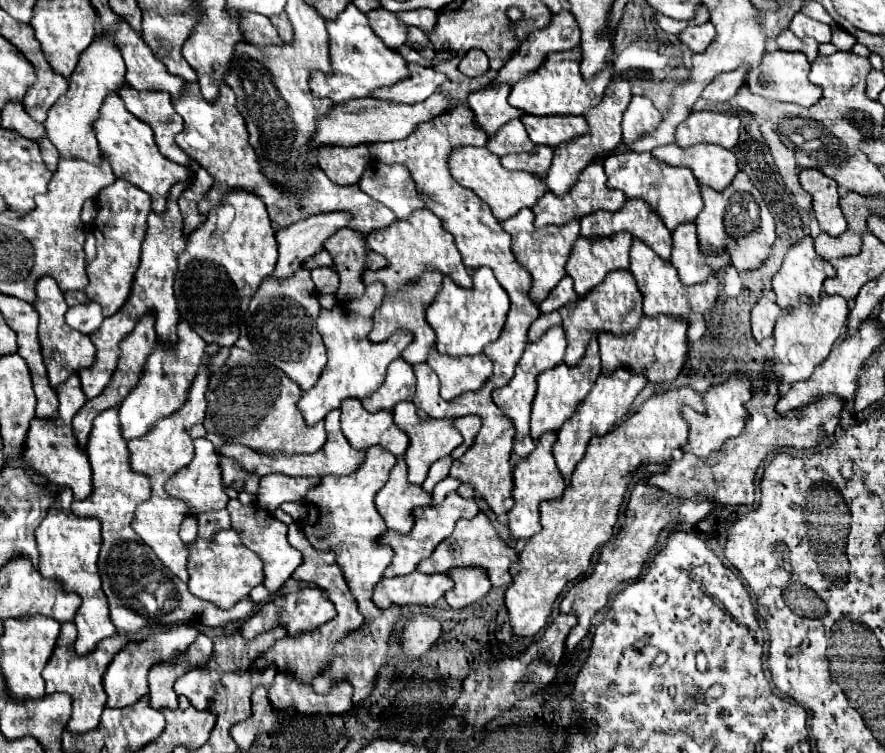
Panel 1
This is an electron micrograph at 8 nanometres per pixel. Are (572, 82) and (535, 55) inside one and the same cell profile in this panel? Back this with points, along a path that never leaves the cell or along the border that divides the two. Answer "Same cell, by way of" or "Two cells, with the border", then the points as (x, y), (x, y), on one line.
Two cells, with the border (513, 88), (518, 81), (532, 76), (532, 73), (535, 73), (547, 61), (550, 53), (570, 51), (570, 49), (576, 49), (576, 47), (580, 46)

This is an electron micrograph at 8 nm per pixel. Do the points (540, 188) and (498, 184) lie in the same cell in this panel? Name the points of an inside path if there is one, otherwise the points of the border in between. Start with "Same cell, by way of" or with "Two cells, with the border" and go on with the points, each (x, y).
Same cell, by way of (500, 191)

